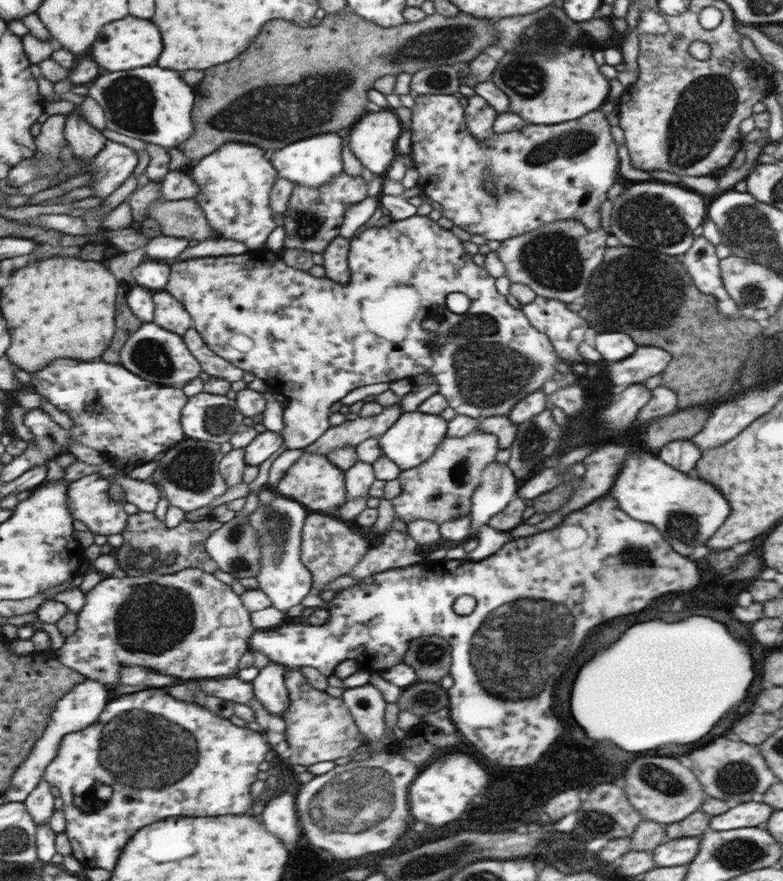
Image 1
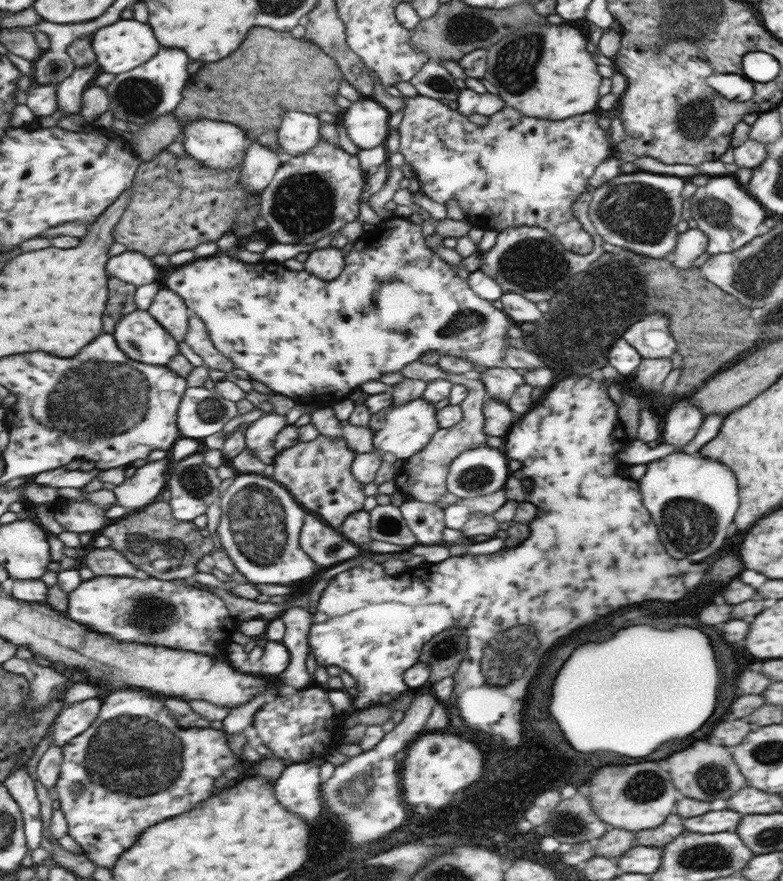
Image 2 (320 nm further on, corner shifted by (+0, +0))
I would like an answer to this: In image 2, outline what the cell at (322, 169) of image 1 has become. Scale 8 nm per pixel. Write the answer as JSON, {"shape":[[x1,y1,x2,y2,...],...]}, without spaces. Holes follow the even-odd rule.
{"shape":[[287,111,278,131,278,141,288,157,307,154,319,146,321,120,317,115,305,111]]}

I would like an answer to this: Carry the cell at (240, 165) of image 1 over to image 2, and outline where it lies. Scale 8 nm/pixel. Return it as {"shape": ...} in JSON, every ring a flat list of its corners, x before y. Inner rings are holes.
{"shape":[[200,118,189,121,183,128,180,139,185,144,188,155,195,158,201,164,214,169,234,169,237,165,243,165,249,147,245,146,247,142,246,131,235,123,220,121,219,119]]}

